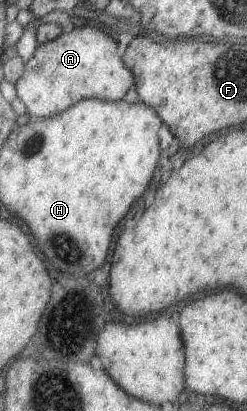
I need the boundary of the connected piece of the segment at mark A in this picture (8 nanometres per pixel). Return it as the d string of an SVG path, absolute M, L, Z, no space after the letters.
M93 26L69 28L55 40L40 44L35 55L26 62L25 74L16 83L17 96L27 106L28 113L35 117L46 118L62 114L81 100L98 98L105 102L119 102L125 94L136 86L135 74L119 54L117 41Z

